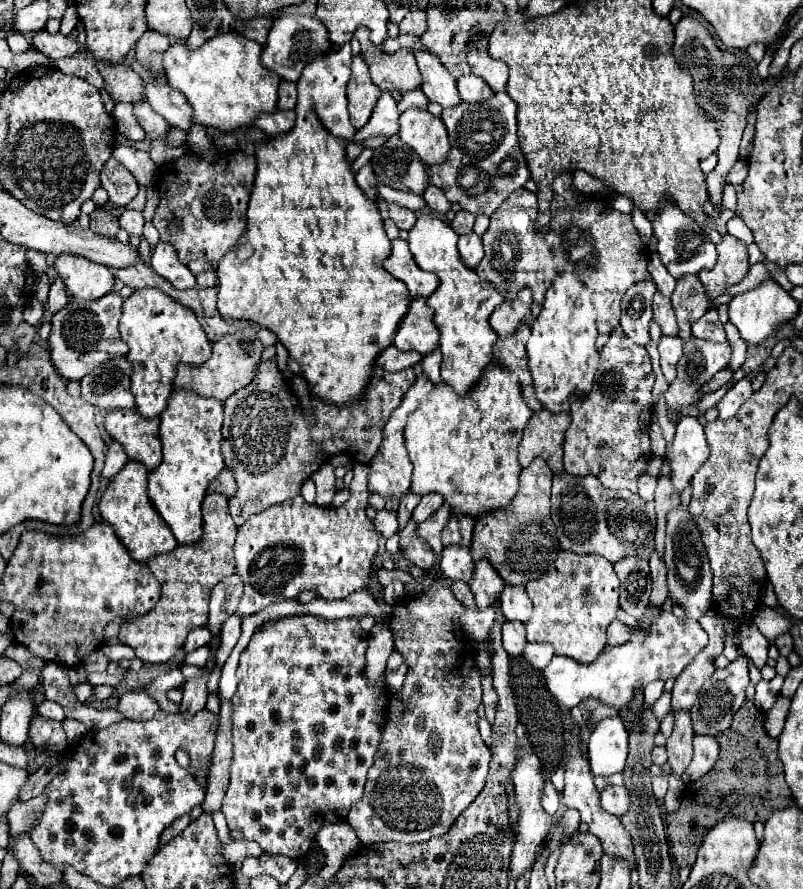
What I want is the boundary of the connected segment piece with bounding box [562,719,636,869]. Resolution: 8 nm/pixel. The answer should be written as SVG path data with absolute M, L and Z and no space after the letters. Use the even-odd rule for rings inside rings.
M570 719L570 759L568 759L568 767L566 767L566 787L564 787L564 803L568 807L574 807L580 811L582 815L582 821L590 827L590 833L594 833L602 847L604 847L604 853L612 855L612 857L618 857L618 859L624 859L628 863L630 869L636 869L636 859L634 859L634 853L632 853L632 841L630 841L630 835L626 833L626 829L622 827L620 819L606 813L602 807L600 807L600 801L598 801L598 789L594 787L594 775L590 773L590 763L586 757L580 755L580 731L578 727L572 723Z

